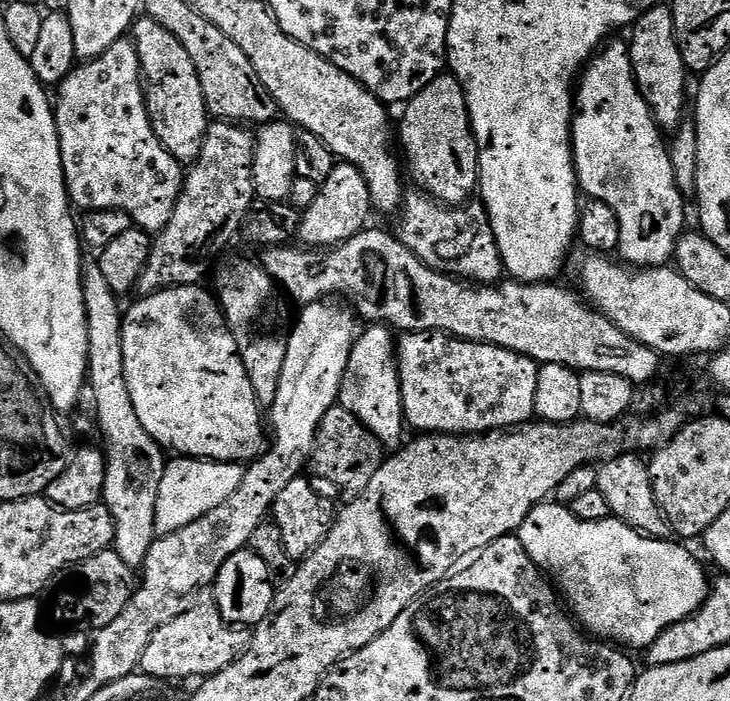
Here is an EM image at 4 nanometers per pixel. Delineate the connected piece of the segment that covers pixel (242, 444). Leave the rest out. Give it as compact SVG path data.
M187 284L186 286L182 286L181 288L167 288L166 290L162 290L161 292L155 292L154 294L150 294L149 296L140 296L137 299L137 304L133 306L132 309L125 311L123 313L124 317L124 325L122 326L122 362L124 363L124 373L126 374L126 390L130 390L130 402L134 402L134 410L138 414L138 422L142 422L142 426L146 426L146 434L150 434L150 438L154 438L157 442L160 443L161 448L165 450L171 450L173 448L173 453L179 454L184 458L195 458L198 460L221 460L222 462L226 462L227 464L244 464L245 462L249 462L248 460L252 460L256 455L259 454L260 451L263 453L265 451L264 448L264 428L266 432L266 424L260 421L260 415L262 415L262 409L260 407L259 402L256 400L256 395L254 394L254 386L250 386L250 378L246 374L246 366L242 366L242 358L238 354L238 346L234 342L234 338L230 334L230 330L228 329L228 324L224 320L224 314L220 310L220 306L215 295L212 296L208 292L203 292L203 287L197 286L195 284Z

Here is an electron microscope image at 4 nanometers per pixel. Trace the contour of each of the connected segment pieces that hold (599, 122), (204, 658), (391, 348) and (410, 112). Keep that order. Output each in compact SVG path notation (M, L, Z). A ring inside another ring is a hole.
M615 40L605 43L588 61L574 92L572 159L576 162L576 179L585 197L601 200L617 215L621 224L619 255L624 255L623 259L637 269L663 268L675 257L676 242L685 231L686 201L675 184L669 145L660 137L663 136L662 129L636 89L636 75L628 56L629 45Z
M197 599L186 611L178 614L178 618L166 622L166 626L162 626L152 635L150 646L146 646L146 654L142 654L142 662L139 667L139 671L143 672L145 676L152 677L156 682L160 682L160 680L188 680L191 676L207 678L213 676L215 672L220 672L226 666L230 666L239 656L243 656L251 648L253 633L247 627L230 624L224 620L215 599L204 599Z
M376 322L357 335L346 362L338 404L347 415L355 416L359 423L369 428L385 449L396 450L401 447L406 429L404 388L400 385L398 340L393 329Z
M441 74L434 78L413 100L403 105L404 117L398 128L398 144L404 147L406 172L425 196L449 206L467 204L480 182L480 147L472 132L468 103L455 76Z

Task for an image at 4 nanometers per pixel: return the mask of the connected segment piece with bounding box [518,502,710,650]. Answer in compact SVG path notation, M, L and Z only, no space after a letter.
M545 502L530 510L518 529L518 535L522 546L526 546L526 554L530 554L541 572L554 581L579 627L585 633L613 645L646 650L666 629L687 616L693 616L708 601L710 579L703 566L682 545L672 544L671 539L654 540L615 518L582 522L573 514L571 507Z

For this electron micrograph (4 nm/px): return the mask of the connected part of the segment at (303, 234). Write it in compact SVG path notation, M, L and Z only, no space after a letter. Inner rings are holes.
M337 163L336 168L330 170L330 178L326 178L326 182L320 185L318 198L314 198L309 208L303 209L299 223L299 239L309 248L321 250L345 244L359 232L365 231L369 223L368 215L373 215L373 212L372 195L366 186L364 175L353 164Z

